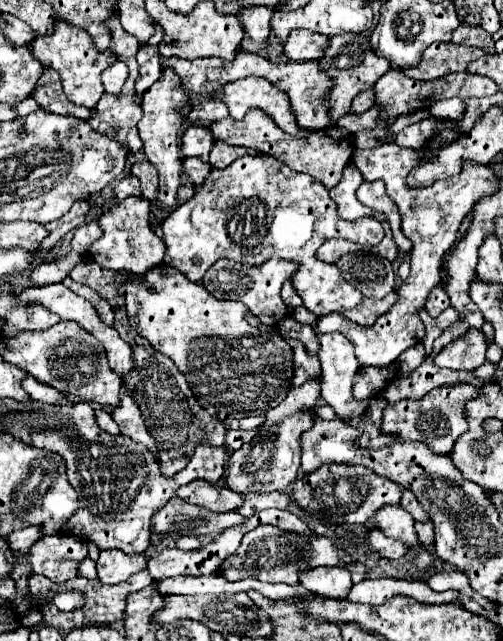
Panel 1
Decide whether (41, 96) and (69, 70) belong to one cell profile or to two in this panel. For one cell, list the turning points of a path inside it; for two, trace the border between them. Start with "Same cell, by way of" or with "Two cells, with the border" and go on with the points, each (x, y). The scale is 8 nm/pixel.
Two cells, with the border (44, 67), (55, 70), (59, 74), (65, 97), (70, 102), (89, 109)

